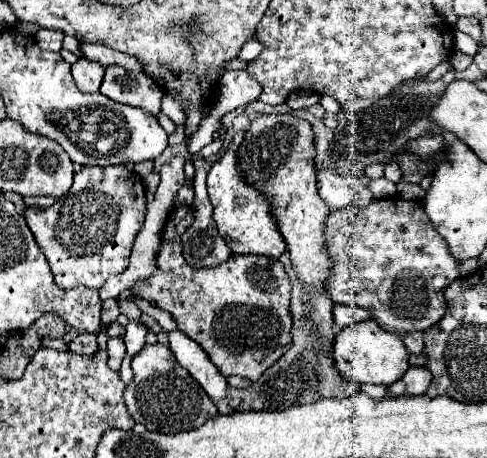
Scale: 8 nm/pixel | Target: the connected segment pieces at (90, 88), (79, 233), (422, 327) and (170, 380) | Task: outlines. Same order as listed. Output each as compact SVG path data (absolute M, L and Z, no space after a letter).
M80 57L72 65L72 77L74 77L76 85L80 87L80 91L94 93L100 89L100 83L104 77L104 67L98 61L90 61L90 59Z
M86 165L74 173L70 193L62 195L52 207L26 207L24 211L26 223L46 255L60 289L78 285L100 289L112 273L122 273L128 267L132 243L144 225L144 215L144 181L124 165Z
M402 197L374 199L368 207L346 207L332 211L324 223L324 247L332 259L332 271L328 277L328 293L334 303L350 303L364 307L372 313L372 319L392 333L426 331L438 323L446 313L444 289L460 277L458 261L448 255L444 239L434 231L430 219L424 213L421 201L408 201Z
M146 345L132 359L134 383L124 391L126 407L136 423L142 423L148 431L156 433L180 433L202 427L204 421L218 415L216 405L204 393L204 389L192 379L192 375L176 363L170 347L166 345Z

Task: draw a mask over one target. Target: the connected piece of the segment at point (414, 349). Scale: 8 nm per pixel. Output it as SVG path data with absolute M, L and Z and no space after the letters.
M408 333L408 335L402 335L402 341L406 345L406 349L414 355L420 355L422 347L424 347L424 339L422 339L422 333Z

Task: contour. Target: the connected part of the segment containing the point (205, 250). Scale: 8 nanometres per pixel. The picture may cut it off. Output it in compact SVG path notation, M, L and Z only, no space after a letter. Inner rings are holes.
M196 157L194 161L194 207L196 207L196 217L194 217L194 225L190 225L184 235L182 235L182 253L184 253L184 259L192 265L192 267L212 267L212 265L220 265L224 263L232 251L228 251L228 243L224 243L224 239L220 239L220 233L216 231L216 221L212 219L212 203L208 199L208 193L206 193L206 175L212 167L212 163L208 159L202 159L202 157Z

